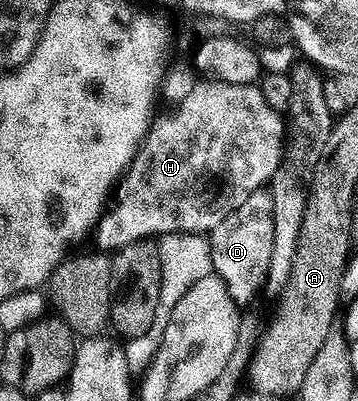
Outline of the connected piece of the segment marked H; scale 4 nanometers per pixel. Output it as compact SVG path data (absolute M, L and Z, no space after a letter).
M203 79L191 87L187 97L145 130L145 137L128 169L115 186L111 204L98 218L91 240L101 251L116 251L127 243L157 239L166 233L208 234L235 207L240 207L257 189L273 180L287 146L287 121L276 113L256 85L232 85Z

